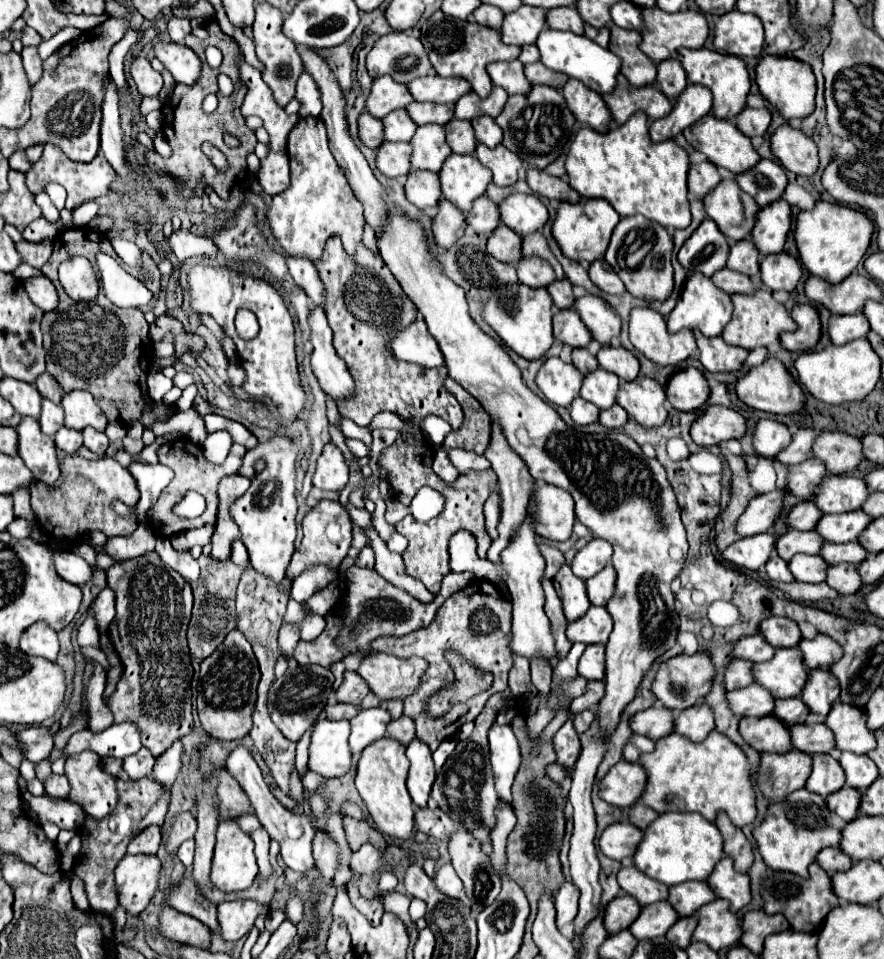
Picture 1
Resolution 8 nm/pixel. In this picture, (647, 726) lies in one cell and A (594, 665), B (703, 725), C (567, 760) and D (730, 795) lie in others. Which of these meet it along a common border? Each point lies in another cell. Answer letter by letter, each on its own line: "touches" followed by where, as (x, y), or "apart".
A: apart
B: touches (672, 722)
C: apart
D: touches (663, 736)

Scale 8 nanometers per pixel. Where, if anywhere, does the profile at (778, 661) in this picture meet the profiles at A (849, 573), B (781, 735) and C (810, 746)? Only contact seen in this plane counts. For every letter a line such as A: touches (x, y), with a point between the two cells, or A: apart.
A: apart
B: apart
C: apart

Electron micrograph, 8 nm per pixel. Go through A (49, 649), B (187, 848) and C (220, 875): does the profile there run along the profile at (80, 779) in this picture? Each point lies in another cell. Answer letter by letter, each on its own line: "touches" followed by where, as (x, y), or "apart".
A: apart
B: apart
C: apart

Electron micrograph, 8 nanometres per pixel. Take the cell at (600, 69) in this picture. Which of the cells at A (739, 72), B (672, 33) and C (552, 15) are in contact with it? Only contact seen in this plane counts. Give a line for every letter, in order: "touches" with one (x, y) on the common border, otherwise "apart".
A: apart
B: apart
C: touches (564, 30)

